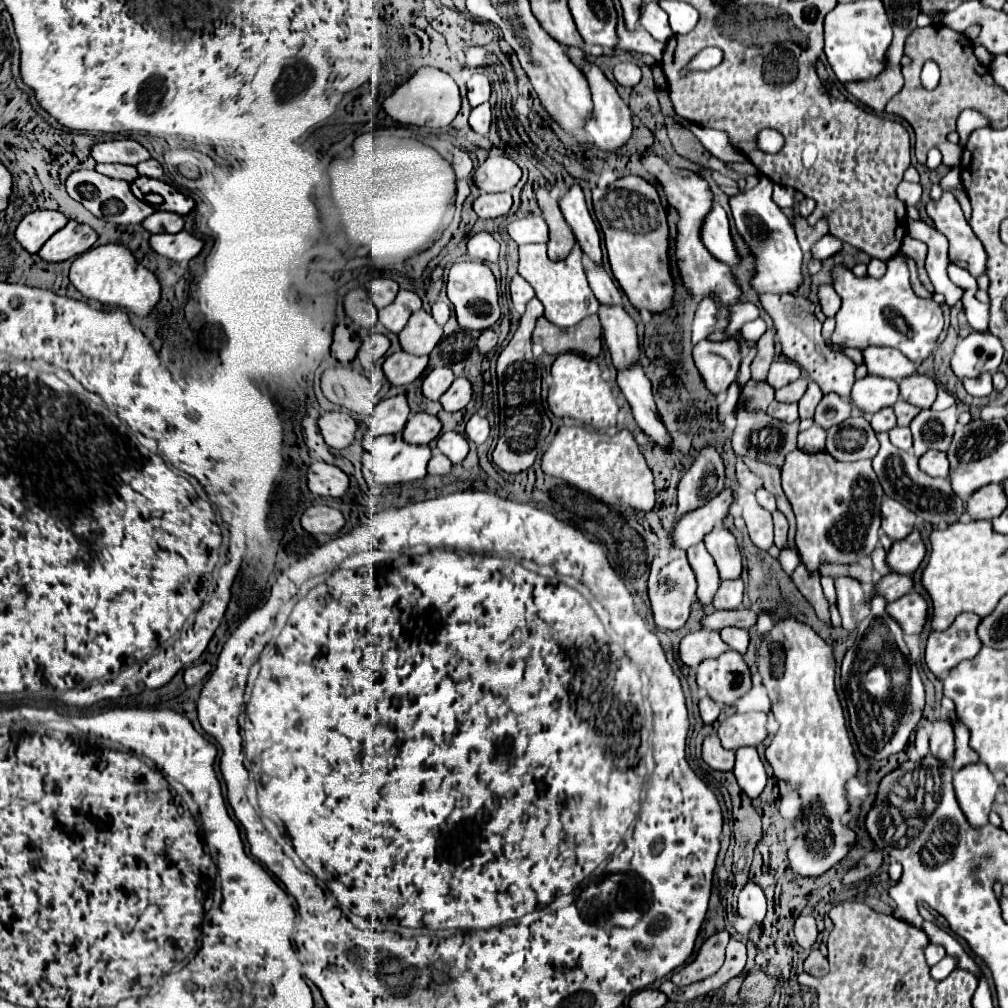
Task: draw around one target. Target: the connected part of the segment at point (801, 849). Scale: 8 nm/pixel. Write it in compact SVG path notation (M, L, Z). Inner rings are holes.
M788 617L776 621L776 625L760 637L758 659L756 659L760 677L764 687L768 689L768 697L772 701L772 713L780 723L778 733L772 743L766 747L766 759L774 769L778 779L784 779L796 789L802 797L802 819L798 821L798 839L794 847L788 849L790 867L804 877L820 877L832 865L836 865L854 845L854 831L840 823L840 817L848 811L846 801L846 781L856 775L856 757L850 743L850 735L846 729L844 711L834 685L834 669L836 661L832 649L812 631L812 627Z

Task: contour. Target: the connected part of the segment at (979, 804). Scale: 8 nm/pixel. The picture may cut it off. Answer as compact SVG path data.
M970 763L954 773L954 789L966 819L974 827L988 823L988 813L998 791L998 781L984 763Z

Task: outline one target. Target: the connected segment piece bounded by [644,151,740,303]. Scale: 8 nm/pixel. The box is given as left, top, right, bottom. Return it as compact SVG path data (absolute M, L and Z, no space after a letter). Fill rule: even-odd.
M652 151L646 153L644 167L662 183L664 193L668 197L668 205L672 205L674 209L680 211L678 237L676 237L676 261L678 261L678 269L680 269L684 285L694 293L696 301L700 301L704 295L710 295L712 291L716 291L716 295L720 295L720 299L724 299L724 303L736 303L740 297L740 289L730 273L730 267L726 263L720 263L718 259L714 259L708 253L708 249L700 243L702 219L704 219L704 215L708 215L708 211L712 207L712 191L710 191L708 183L692 171L672 169L666 161L662 161Z

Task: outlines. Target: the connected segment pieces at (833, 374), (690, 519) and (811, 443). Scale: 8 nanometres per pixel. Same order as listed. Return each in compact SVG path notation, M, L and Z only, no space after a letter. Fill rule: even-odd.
M760 295L760 303L764 311L772 317L772 323L776 327L776 337L782 345L782 355L786 355L790 361L794 361L802 373L820 385L822 393L838 393L844 399L850 399L850 389L856 381L854 371L856 365L852 359L848 359L844 353L834 353L822 337L822 323L814 315L814 303L800 297L800 295Z
M724 489L716 499L710 499L704 507L684 515L684 519L680 519L672 529L674 545L688 549L700 543L716 525L720 525L726 519L734 499L732 495L734 495L732 489Z
M812 425L808 431L798 435L798 449L804 453L818 453L824 451L826 445L826 431L820 425Z

